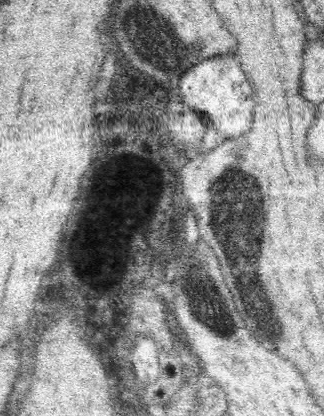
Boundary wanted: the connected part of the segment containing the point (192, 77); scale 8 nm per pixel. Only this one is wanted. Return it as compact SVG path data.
M235 54L215 55L195 64L181 78L179 92L185 106L205 116L207 124L215 124L225 140L242 137L251 128L255 108L252 86Z

